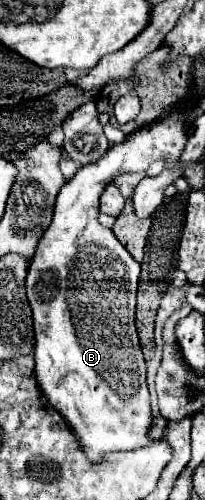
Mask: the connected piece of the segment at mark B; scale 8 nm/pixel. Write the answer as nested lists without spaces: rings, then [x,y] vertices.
[[[179,110],[171,112],[157,124],[127,136],[123,144],[111,146],[109,154],[105,154],[99,162],[81,168],[57,194],[53,222],[41,236],[29,262],[25,288],[29,306],[33,310],[35,378],[51,406],[67,418],[91,462],[101,462],[103,454],[107,452],[133,450],[151,444],[151,438],[147,438],[147,430],[151,426],[151,408],[149,390],[145,384],[145,360],[135,330],[135,292],[139,282],[139,264],[115,238],[113,230],[99,224],[99,196],[119,170],[147,170],[149,164],[159,158],[167,160],[165,168],[177,166],[185,142],[187,124],[185,114]]]

